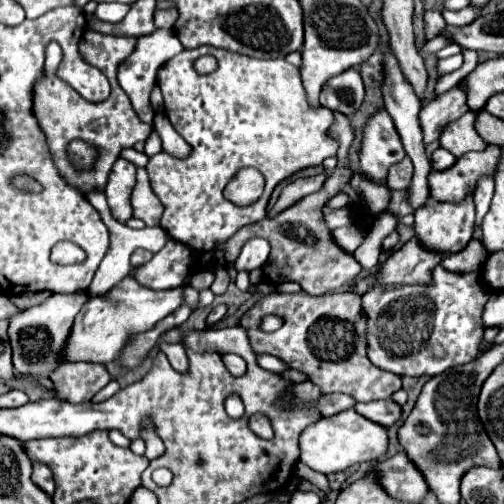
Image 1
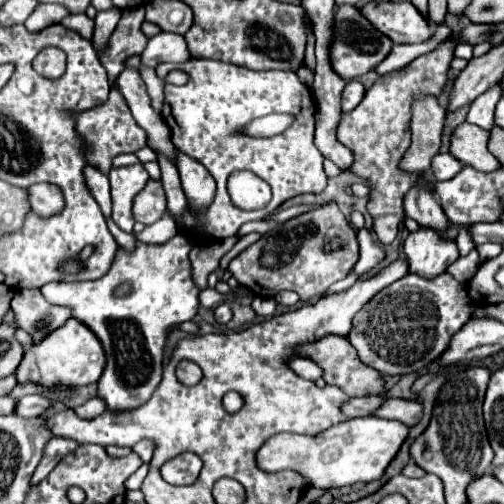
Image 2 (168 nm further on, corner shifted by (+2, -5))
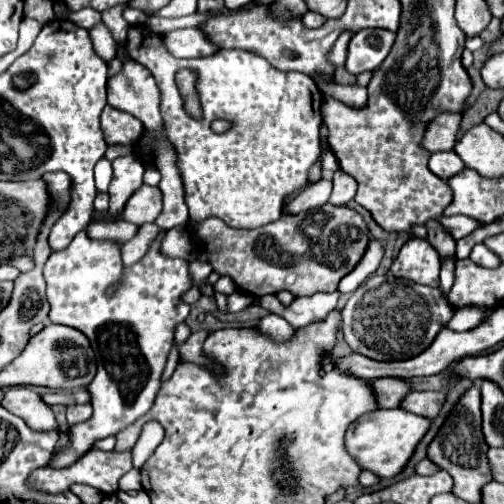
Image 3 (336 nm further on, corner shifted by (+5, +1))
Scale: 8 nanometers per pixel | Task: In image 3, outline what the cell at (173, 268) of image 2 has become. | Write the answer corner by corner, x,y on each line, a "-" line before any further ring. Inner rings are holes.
79,232
65,250
53,252
45,264
43,274
45,274
45,282
47,282
47,300
51,304
49,320
55,324
65,324
65,326
81,330
89,338
91,348
95,352
95,360
97,360
97,374
95,374
93,382
89,384
91,404
95,408
93,416
91,416
91,420
85,420
83,424
69,426
69,430
67,430
69,444
53,454
51,464
49,464
53,468
67,468
87,450
91,450
95,440
113,436
121,428
135,422
139,416
143,416
151,408
155,394
161,388
161,374
165,370
169,350
173,346
175,328
189,316
189,310
191,310
189,304
183,304
181,296
189,288
195,286
187,260
169,258
159,252
163,236
165,236
165,232
159,232
155,236
155,240
149,244
147,254
139,262
129,266
127,270
123,268
123,262
121,262
121,244
115,244
115,240
91,240
87,236
87,232
-
123,272
125,272
123,286
117,290
115,296
111,296
111,298
105,296
107,286
115,284

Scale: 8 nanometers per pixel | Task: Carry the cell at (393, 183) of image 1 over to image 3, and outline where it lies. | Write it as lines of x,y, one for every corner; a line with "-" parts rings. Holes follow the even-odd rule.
441,112
427,124
421,144
427,152
439,152
439,150
453,150
455,146
455,134
459,128
461,114
459,112

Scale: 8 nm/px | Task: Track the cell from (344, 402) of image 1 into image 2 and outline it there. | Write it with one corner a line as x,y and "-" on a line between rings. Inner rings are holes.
362,396
362,398
350,398
350,402
346,402
346,406
342,406
342,412
348,418
358,418
358,416
370,416
372,412
376,412
380,408
380,404
384,402
382,396

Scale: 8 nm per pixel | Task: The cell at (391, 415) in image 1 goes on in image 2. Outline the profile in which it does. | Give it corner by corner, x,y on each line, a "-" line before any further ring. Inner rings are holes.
386,398
384,404
380,406
376,416
390,418
390,420
400,420
406,422
408,426
414,426
422,418
422,404
416,400
404,400
404,398

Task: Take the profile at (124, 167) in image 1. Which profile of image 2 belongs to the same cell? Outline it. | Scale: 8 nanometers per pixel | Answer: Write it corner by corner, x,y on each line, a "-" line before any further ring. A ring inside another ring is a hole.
138,162
134,166
122,166
110,170
112,184
112,218
124,232
132,232
132,200
148,182
146,168

